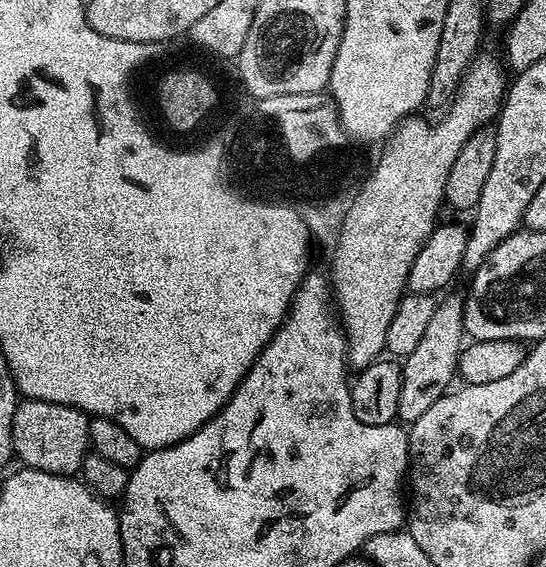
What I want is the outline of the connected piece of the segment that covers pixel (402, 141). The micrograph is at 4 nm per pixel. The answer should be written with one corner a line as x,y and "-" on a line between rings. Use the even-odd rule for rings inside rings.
477,54
473,59
471,67
460,82
456,96
437,123
416,119
420,117
409,117
396,126
396,130
387,138
392,147
383,144
380,160
372,167
375,176
370,177
367,190
360,194
359,201
354,201
351,215
348,215
346,223
342,225
338,245
331,256
330,287
334,292
334,311
344,332
344,341
348,345
346,358
349,368
369,367
385,354
386,332
390,330
390,321
406,294
414,259
418,257
432,230
438,226
439,219
436,218
440,215
440,206
443,208
446,203
444,194
454,161
458,161
458,153
462,153
466,141
470,141
473,133
487,128
499,116
500,104
504,102
510,79
509,76
504,76
506,67
499,58
496,60
494,56
484,54

